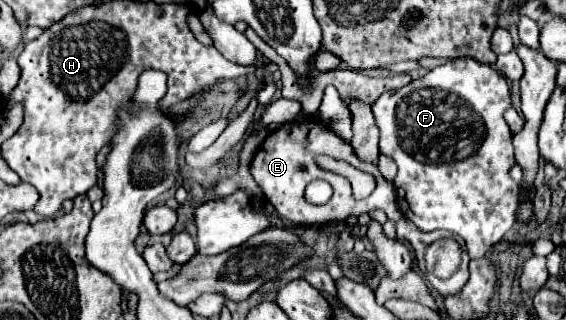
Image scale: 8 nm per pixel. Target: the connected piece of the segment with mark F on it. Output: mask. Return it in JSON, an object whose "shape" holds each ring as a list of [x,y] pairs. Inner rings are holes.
{"shape":[[[472,57],[446,61],[406,87],[386,91],[372,105],[380,129],[380,151],[398,165],[394,187],[400,211],[422,231],[444,229],[458,235],[466,243],[470,259],[484,257],[486,249],[496,245],[514,225],[520,185],[508,177],[508,169],[514,165],[512,131],[502,117],[508,107],[510,87],[506,79],[490,65]]]}

